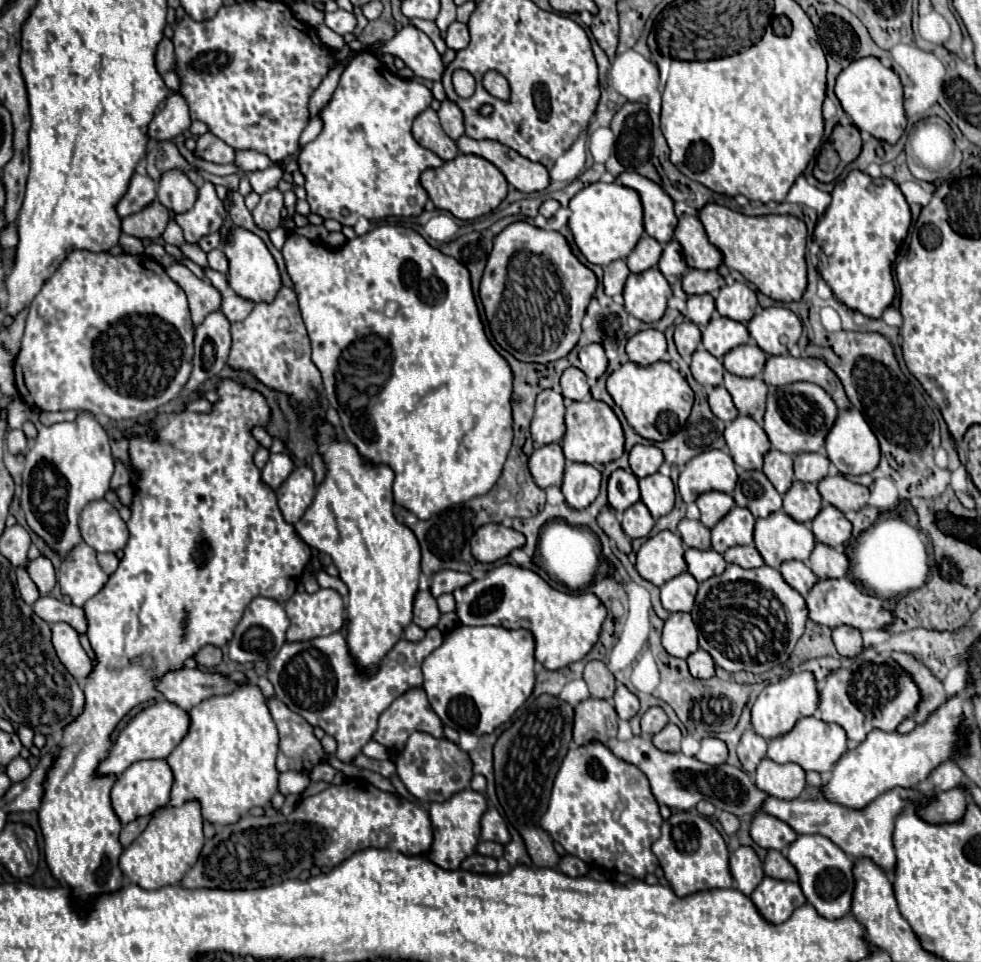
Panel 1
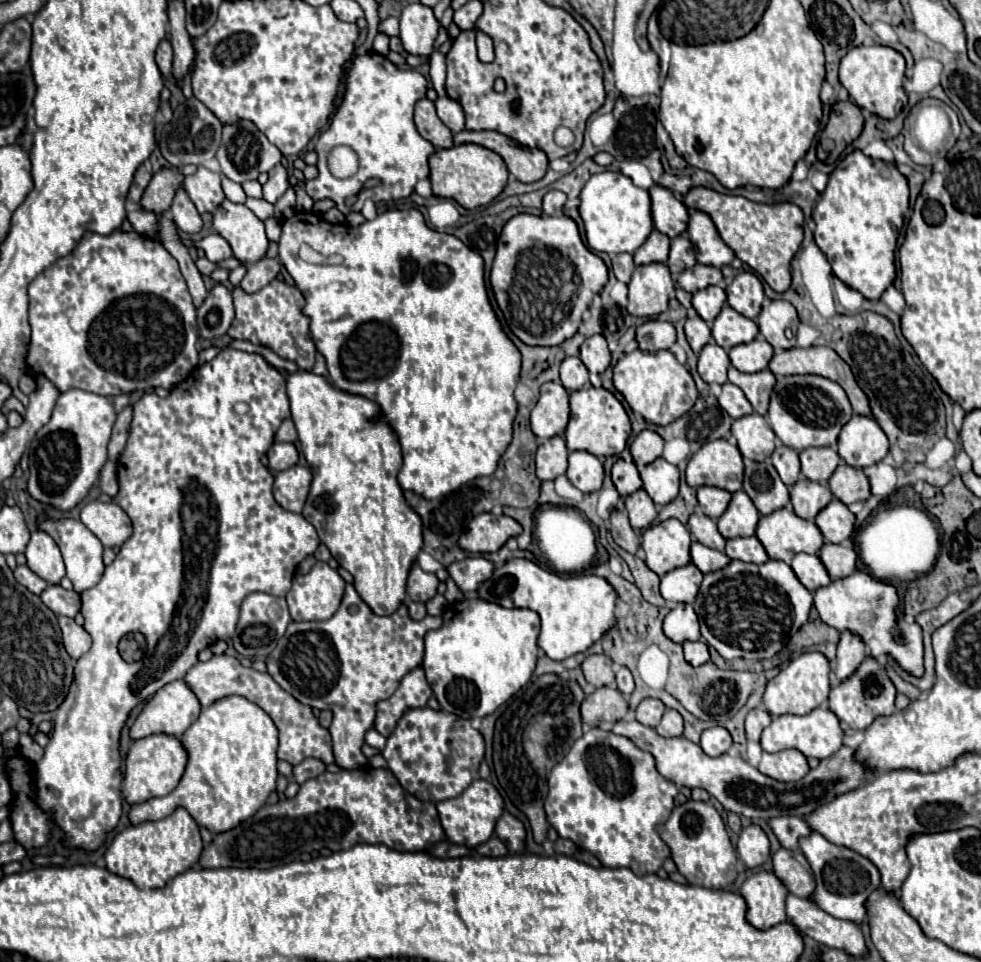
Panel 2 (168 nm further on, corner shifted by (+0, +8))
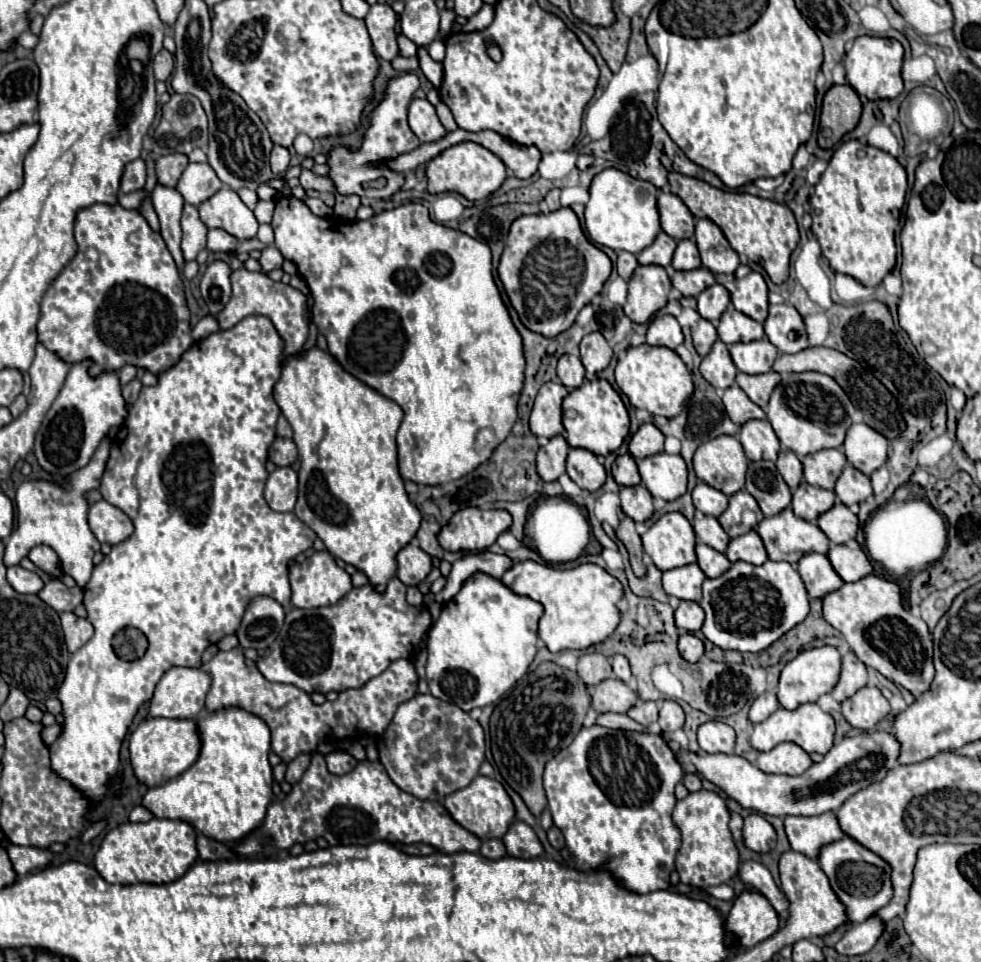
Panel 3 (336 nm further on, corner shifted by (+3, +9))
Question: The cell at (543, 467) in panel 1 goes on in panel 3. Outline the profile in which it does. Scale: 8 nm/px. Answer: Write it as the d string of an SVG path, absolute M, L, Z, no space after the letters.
M562 435L552 437L546 445L538 449L536 455L536 467L538 475L544 481L556 481L566 471L566 455L570 451L570 445Z

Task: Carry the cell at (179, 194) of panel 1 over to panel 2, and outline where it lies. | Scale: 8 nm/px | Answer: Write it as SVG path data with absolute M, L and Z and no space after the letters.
M177 190L173 204L171 204L171 216L175 220L175 224L179 226L179 230L187 232L187 234L197 234L203 228L203 220L201 214L197 212L197 208L193 206L193 202L189 202L189 196L185 194L185 190Z

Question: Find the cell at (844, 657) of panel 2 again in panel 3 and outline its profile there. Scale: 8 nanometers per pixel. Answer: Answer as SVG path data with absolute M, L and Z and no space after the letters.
M852 651L844 653L842 655L842 673L832 691L832 697L840 703L840 701L848 699L850 695L854 695L866 683L868 683L866 665L862 665L862 661L858 661L858 657L854 657Z

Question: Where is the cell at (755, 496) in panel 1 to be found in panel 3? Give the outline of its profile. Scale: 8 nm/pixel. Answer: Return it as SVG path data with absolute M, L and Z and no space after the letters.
M754 461L748 465L746 491L758 501L766 517L772 517L786 509L792 499L788 485L780 477L772 461Z

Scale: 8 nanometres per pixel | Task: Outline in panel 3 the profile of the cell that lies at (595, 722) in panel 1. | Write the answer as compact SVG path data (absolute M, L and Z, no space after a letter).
M606 679L594 687L592 709L596 713L626 713L638 703L638 695L620 679Z

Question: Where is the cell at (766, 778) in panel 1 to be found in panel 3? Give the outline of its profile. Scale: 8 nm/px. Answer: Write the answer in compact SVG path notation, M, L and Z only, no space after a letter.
M780 743L768 753L760 753L756 767L764 773L784 773L784 775L802 775L810 769L812 761L808 753L794 743Z

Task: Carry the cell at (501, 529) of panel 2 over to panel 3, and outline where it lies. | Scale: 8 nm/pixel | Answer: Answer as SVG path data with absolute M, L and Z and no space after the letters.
M466 507L442 527L438 541L446 551L484 551L496 543L498 535L508 531L510 525L512 515L508 511Z

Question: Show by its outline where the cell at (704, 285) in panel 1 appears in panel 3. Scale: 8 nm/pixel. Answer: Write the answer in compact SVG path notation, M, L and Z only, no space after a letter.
M698 267L698 269L692 269L692 271L674 271L674 275L672 275L672 285L684 297L696 297L706 287L710 287L714 283L716 283L716 277L704 267Z

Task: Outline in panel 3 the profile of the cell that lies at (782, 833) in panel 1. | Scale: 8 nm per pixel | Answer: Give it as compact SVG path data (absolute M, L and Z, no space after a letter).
M822 813L818 817L784 817L784 831L790 847L812 859L818 857L822 845L844 837L834 813Z

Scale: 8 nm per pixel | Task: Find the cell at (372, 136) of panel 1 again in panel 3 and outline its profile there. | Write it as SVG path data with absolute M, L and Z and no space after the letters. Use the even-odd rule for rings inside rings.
M402 73L398 77L392 77L386 85L382 101L368 115L368 129L364 133L362 145L358 149L340 145L340 147L334 147L334 149L328 151L328 161L326 161L328 167L330 167L328 177L332 179L336 193L358 195L358 197L372 195L372 197L378 197L378 199L388 199L402 189L404 175L394 173L394 169L380 167L380 165L384 161L390 161L394 157L400 157L402 153L410 153L410 151L420 147L418 137L414 137L414 133L412 133L412 129L408 127L408 121L406 121L408 105L412 101L412 95L418 91L418 87L420 87L420 79L414 73ZM380 177L386 179L384 187L368 187L368 189L362 187L362 183L372 183Z

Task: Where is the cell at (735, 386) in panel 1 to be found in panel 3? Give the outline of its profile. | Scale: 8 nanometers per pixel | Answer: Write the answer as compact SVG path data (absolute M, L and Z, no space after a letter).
M774 371L762 373L762 375L746 375L746 373L738 373L736 375L736 383L738 387L762 409L766 409L768 399L772 389L780 383L780 375Z

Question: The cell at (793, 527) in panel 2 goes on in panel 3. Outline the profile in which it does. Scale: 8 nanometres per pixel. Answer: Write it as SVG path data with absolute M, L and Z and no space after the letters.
M790 507L778 513L778 517L764 517L756 531L772 561L796 563L806 553L828 551L828 537L820 527L796 517Z

